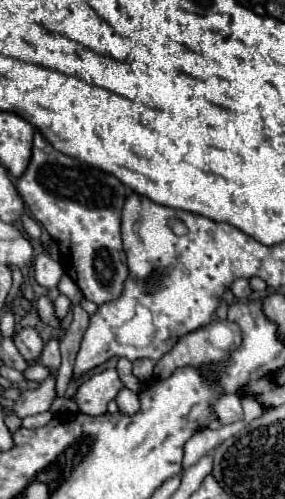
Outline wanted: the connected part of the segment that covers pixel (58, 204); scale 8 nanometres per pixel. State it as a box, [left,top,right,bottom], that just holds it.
[17,132,127,304]

